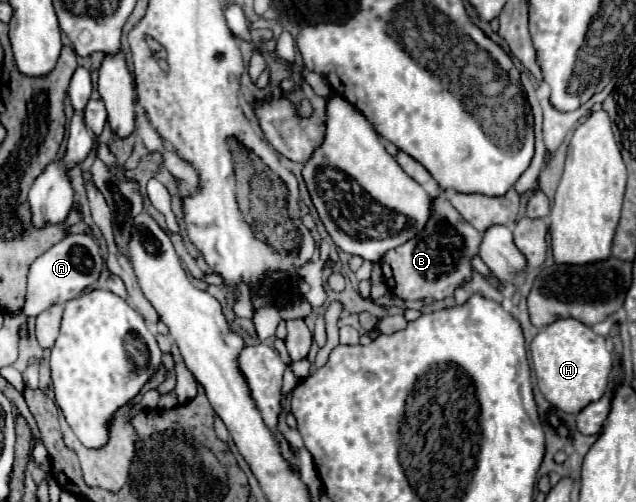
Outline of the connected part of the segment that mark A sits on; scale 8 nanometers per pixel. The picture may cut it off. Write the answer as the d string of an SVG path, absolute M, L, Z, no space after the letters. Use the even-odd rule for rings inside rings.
M67 235L63 241L53 245L47 253L33 261L27 277L27 295L23 313L27 317L37 317L41 311L57 303L67 303L77 297L89 285L99 279L103 269L103 259L99 253L99 243L91 235Z

